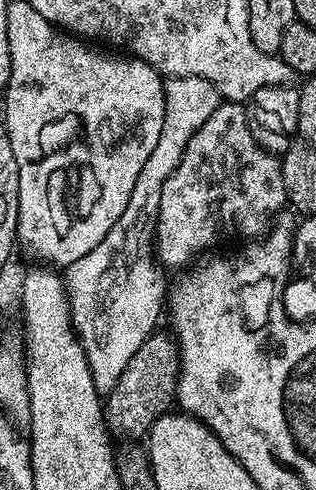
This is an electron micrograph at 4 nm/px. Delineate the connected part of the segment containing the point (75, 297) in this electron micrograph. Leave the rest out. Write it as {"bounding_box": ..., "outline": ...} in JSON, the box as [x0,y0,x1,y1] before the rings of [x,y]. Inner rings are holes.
{"bounding_box":[64,76,220,394],"outline":[[[172,76],[165,81],[165,86],[160,142],[156,142],[148,162],[144,162],[140,178],[136,178],[136,186],[132,186],[128,206],[124,206],[124,214],[116,218],[116,226],[104,234],[104,239],[93,250],[88,250],[84,258],[76,258],[76,262],[64,269],[70,320],[88,358],[92,382],[100,394],[108,394],[116,382],[120,382],[120,374],[124,374],[124,366],[128,366],[132,354],[136,354],[159,327],[158,319],[161,316],[163,319],[168,284],[162,281],[163,273],[153,263],[142,264],[142,251],[145,248],[147,251],[154,236],[164,182],[168,182],[176,166],[180,166],[180,158],[192,134],[208,122],[212,110],[216,110],[220,103],[216,86],[204,78]]]}

